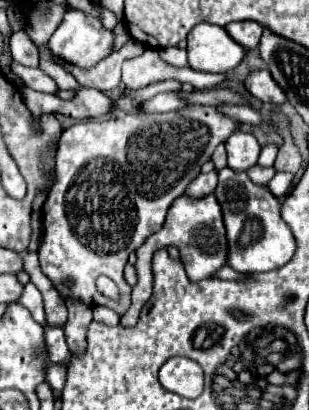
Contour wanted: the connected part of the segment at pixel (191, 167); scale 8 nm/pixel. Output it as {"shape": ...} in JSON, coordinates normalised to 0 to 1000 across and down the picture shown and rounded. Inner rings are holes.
{"shape":[[[608,256],[608,261],[589,261],[589,266],[576,266],[576,271],[544,271],[544,276],[511,276],[511,280],[485,280],[485,276],[421,276],[421,280],[395,285],[395,290],[350,290],[350,295],[314,295],[307,288],[298,290],[298,295],[259,295],[259,300],[220,310],[220,315],[201,324],[201,339],[194,339],[194,354],[188,354],[188,378],[181,378],[181,446],[175,446],[175,456],[168,456],[168,466],[162,466],[162,476],[155,476],[149,495],[142,495],[142,505],[136,505],[136,559],[142,559],[142,563],[136,563],[136,598],[129,598],[129,607],[123,607],[129,656],[136,656],[136,666],[175,690],[175,700],[188,705],[188,715],[194,715],[201,724],[214,724],[214,720],[246,724],[246,729],[259,729],[265,739],[278,739],[285,749],[291,749],[291,744],[298,744],[298,749],[304,749],[304,744],[337,744],[337,749],[362,754],[369,763],[401,768],[401,763],[421,754],[421,739],[427,739],[427,729],[421,729],[427,705],[421,705],[421,695],[401,685],[401,671],[395,671],[401,646],[414,641],[414,622],[421,622],[427,612],[447,612],[447,602],[460,602],[460,593],[472,593],[472,583],[479,583],[492,568],[518,563],[518,554],[524,554],[524,544],[531,544],[531,529],[537,529],[537,515],[544,515],[544,505],[557,500],[557,490],[563,490],[570,480],[595,476],[602,456],[647,427],[654,398],[660,398],[660,393],[680,393],[693,363],[699,363],[725,339],[738,339],[757,320],[770,320],[770,300],[764,300],[764,295],[751,295],[751,290],[738,290],[738,285],[725,285],[725,280],[712,280],[693,261],[660,261],[660,256]],[[324,671],[356,676],[356,680],[382,695],[382,705],[388,705],[388,715],[395,715],[395,729],[388,729],[388,734],[356,734],[356,729],[343,729],[337,720],[317,715],[317,705],[311,705],[311,680],[317,680]],[[227,680],[239,685],[233,700],[214,695]]]}

